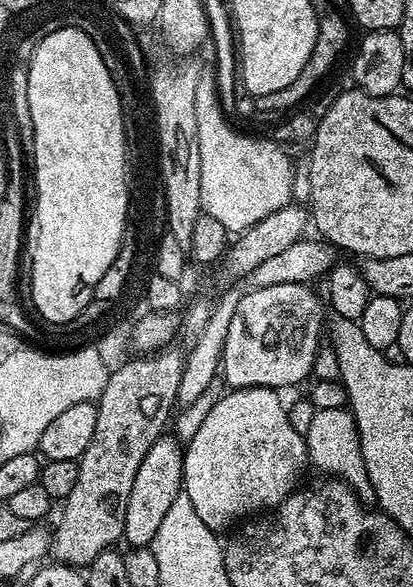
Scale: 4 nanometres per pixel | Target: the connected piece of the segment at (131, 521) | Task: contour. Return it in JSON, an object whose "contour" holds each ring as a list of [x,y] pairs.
{"contour":[[[171,435],[160,436],[159,440],[149,449],[145,460],[137,469],[133,479],[132,492],[129,493],[129,502],[126,505],[124,542],[132,547],[150,546],[156,536],[158,526],[166,511],[173,505],[173,501],[182,492],[183,481],[183,452],[182,444]]]}

